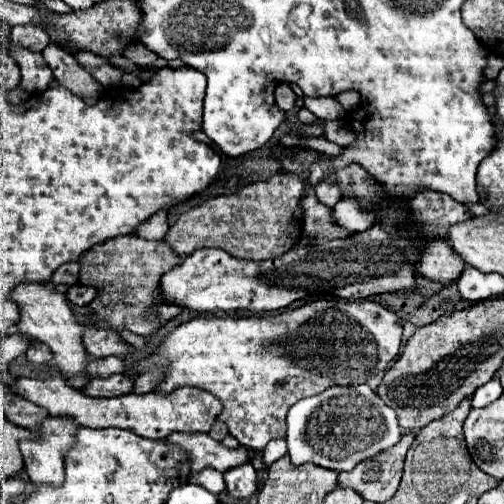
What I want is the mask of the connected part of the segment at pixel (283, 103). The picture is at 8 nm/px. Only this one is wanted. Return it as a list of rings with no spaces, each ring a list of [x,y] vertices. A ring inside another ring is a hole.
[[[280,84],[274,92],[274,98],[278,107],[283,111],[289,111],[295,105],[296,94],[292,92],[292,88],[288,84]]]

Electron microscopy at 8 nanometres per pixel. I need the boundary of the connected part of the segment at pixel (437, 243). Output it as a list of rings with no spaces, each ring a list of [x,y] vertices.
[[[434,238],[434,240],[424,240],[422,244],[422,254],[418,258],[416,270],[434,282],[454,282],[466,264],[450,252],[450,244],[446,244],[444,238]]]

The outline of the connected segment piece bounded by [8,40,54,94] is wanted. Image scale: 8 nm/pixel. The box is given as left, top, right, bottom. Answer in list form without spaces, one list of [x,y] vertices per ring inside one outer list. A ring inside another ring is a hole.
[[[8,40],[8,48],[20,66],[20,72],[22,72],[20,88],[22,90],[36,94],[36,92],[44,92],[54,82],[54,74],[50,66],[44,62],[40,52],[30,52],[22,46],[12,44],[12,40]]]

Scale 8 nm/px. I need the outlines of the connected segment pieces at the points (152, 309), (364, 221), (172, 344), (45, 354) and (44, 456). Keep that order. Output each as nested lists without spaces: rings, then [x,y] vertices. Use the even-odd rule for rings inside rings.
[[[116,236],[92,246],[80,256],[80,284],[98,288],[98,296],[90,304],[94,324],[100,328],[126,328],[134,334],[154,334],[164,322],[180,314],[182,308],[166,306],[158,300],[158,280],[164,272],[178,264],[178,256],[170,252],[164,241],[142,240],[138,236]]]
[[[340,200],[336,208],[332,208],[332,212],[334,212],[334,220],[340,226],[344,226],[348,232],[362,232],[370,228],[370,216],[362,216],[354,200]]]
[[[316,300],[316,302],[310,302],[310,304],[304,304],[300,308],[288,308],[288,310],[282,310],[278,314],[270,314],[270,316],[248,316],[248,318],[230,318],[230,316],[198,316],[190,322],[184,322],[180,326],[176,326],[170,334],[166,334],[154,348],[154,352],[150,354],[136,354],[136,356],[130,356],[128,358],[120,358],[120,356],[106,356],[106,358],[98,358],[98,360],[90,360],[86,364],[86,370],[84,374],[88,378],[108,378],[112,374],[118,374],[118,372],[130,372],[134,376],[140,376],[140,374],[146,374],[150,370],[160,370],[162,372],[162,380],[160,384],[156,386],[154,392],[158,394],[170,394],[174,392],[176,388],[182,388],[182,386],[194,386],[194,388],[200,388],[200,390],[206,390],[210,394],[214,394],[220,402],[222,402],[222,412],[218,414],[218,420],[224,422],[228,426],[228,432],[246,448],[252,448],[252,450],[264,450],[264,446],[272,440],[272,438],[284,438],[286,436],[286,412],[288,408],[298,402],[300,398],[306,398],[306,396],[314,396],[314,394],[320,394],[324,390],[328,390],[330,386],[358,386],[362,382],[368,382],[374,374],[378,372],[384,372],[388,368],[388,362],[396,358],[398,354],[398,348],[400,348],[400,340],[402,340],[402,326],[400,326],[400,318],[390,312],[388,308],[376,304],[376,302],[368,302],[368,300],[336,300],[336,302],[330,302],[330,300]]]
[[[34,340],[34,342],[30,342],[28,350],[24,352],[24,358],[34,364],[46,364],[46,362],[52,362],[52,352],[50,352],[50,348],[46,348],[46,344]]]
[[[48,416],[38,426],[34,440],[20,440],[20,452],[24,456],[24,468],[36,484],[60,484],[64,480],[64,456],[76,444],[78,424],[70,416]]]

